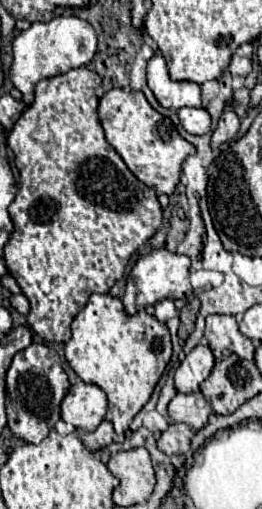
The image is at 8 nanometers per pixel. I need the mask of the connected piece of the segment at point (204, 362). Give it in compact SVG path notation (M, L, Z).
M196 345L186 359L180 363L180 367L174 373L174 385L180 393L194 393L198 391L200 383L210 375L214 367L214 355L210 347Z

